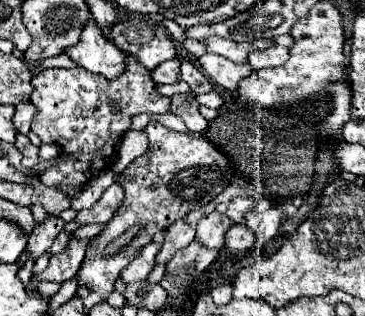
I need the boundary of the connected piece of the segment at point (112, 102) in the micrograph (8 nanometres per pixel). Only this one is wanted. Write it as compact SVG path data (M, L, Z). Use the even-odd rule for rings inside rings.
M130 56L126 60L126 72L118 80L106 80L84 68L68 68L68 70L52 68L52 70L42 70L40 74L36 74L32 80L32 86L34 86L34 92L30 96L30 102L38 110L32 120L32 132L36 132L42 138L42 142L54 142L62 148L60 168L50 168L48 172L42 172L40 180L46 186L62 188L68 196L76 196L78 192L82 192L84 184L90 180L94 172L106 170L112 164L110 158L114 156L118 138L124 136L124 132L130 128L130 118L134 114L140 114L140 112L164 114L170 110L170 98L154 92L156 84L152 82L150 72Z

